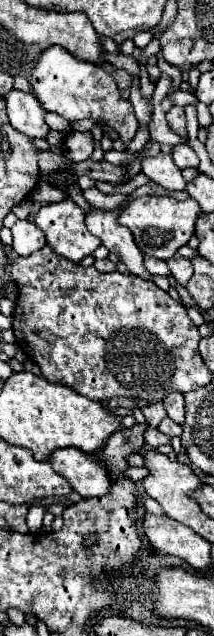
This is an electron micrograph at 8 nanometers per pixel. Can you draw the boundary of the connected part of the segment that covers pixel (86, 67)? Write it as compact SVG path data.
M50 46L36 62L36 68L32 70L32 92L40 100L46 112L56 112L66 120L84 120L84 118L100 118L104 120L112 130L120 134L124 144L128 144L136 130L138 122L134 118L132 104L128 100L122 100L114 80L108 72L104 72L100 66L82 62L70 54L64 52L64 48Z

